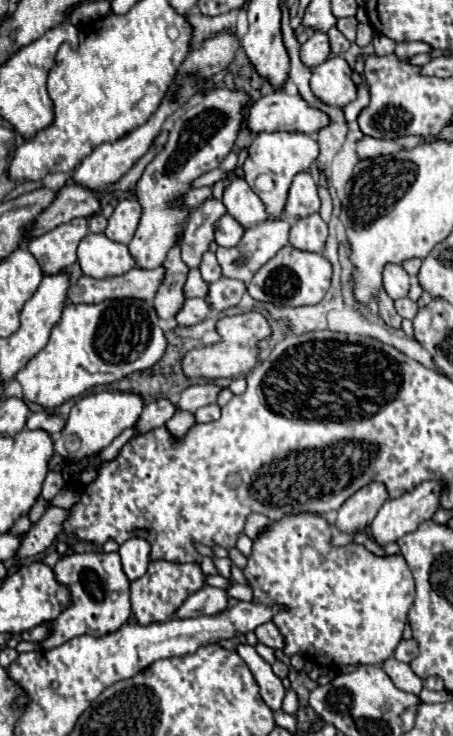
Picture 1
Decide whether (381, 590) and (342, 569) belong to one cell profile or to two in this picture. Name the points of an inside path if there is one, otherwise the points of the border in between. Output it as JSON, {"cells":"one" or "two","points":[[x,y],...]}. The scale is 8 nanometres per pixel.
{"cells":"one","points":[[351,582]]}

